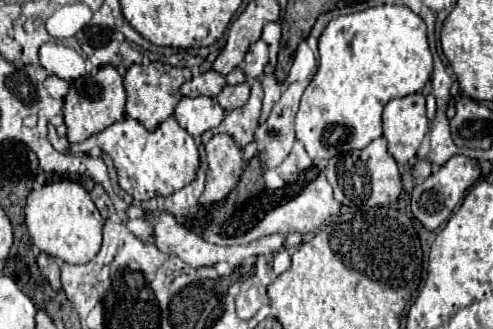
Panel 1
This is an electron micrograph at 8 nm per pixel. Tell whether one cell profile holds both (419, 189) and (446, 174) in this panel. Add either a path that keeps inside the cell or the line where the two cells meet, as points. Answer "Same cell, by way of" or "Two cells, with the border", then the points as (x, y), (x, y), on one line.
Same cell, by way of (434, 179)

